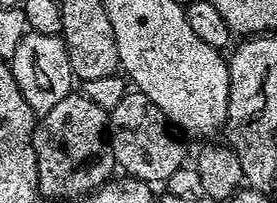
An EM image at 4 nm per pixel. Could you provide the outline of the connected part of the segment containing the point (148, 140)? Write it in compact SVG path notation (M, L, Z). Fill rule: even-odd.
M136 90L126 91L123 102L115 106L115 110L109 113L109 130L107 139L116 167L126 172L126 177L133 180L169 180L181 168L185 160L185 148L176 140L174 129L169 119L147 98Z

